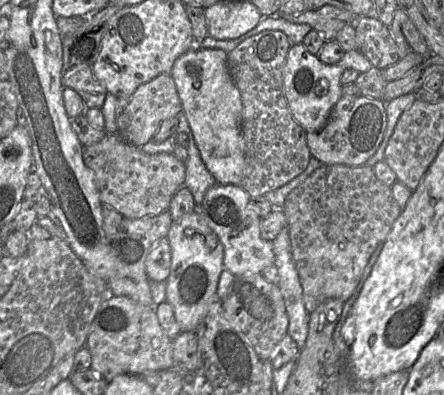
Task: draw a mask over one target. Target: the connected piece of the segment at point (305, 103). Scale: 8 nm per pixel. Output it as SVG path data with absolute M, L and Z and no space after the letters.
M302 43L291 45L283 69L283 89L293 118L307 133L319 131L342 97L340 77L343 71L346 68L353 68L362 73L371 67L371 62L358 50L345 52L336 64L325 64Z

